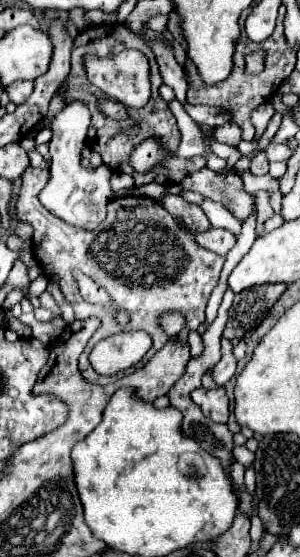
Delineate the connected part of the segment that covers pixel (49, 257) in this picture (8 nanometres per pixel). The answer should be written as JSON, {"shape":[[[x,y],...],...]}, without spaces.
{"shape":[[[30,165],[24,171],[16,197],[16,219],[32,225],[34,257],[38,263],[42,263],[44,275],[60,285],[62,295],[74,307],[76,319],[98,317],[104,325],[116,325],[106,309],[90,305],[80,297],[76,283],[76,273],[80,271],[100,283],[110,293],[116,307],[130,311],[132,321],[128,323],[128,329],[144,329],[152,335],[154,345],[138,367],[142,367],[156,351],[164,347],[166,341],[170,341],[170,337],[158,325],[158,315],[162,311],[182,311],[188,319],[188,329],[198,329],[198,325],[204,323],[204,309],[212,289],[218,285],[226,257],[202,249],[188,233],[180,231],[174,217],[150,197],[116,197],[108,205],[108,217],[104,223],[100,223],[100,227],[96,227],[96,231],[84,231],[68,225],[40,205],[38,191],[46,185],[46,181],[48,169]]]}

